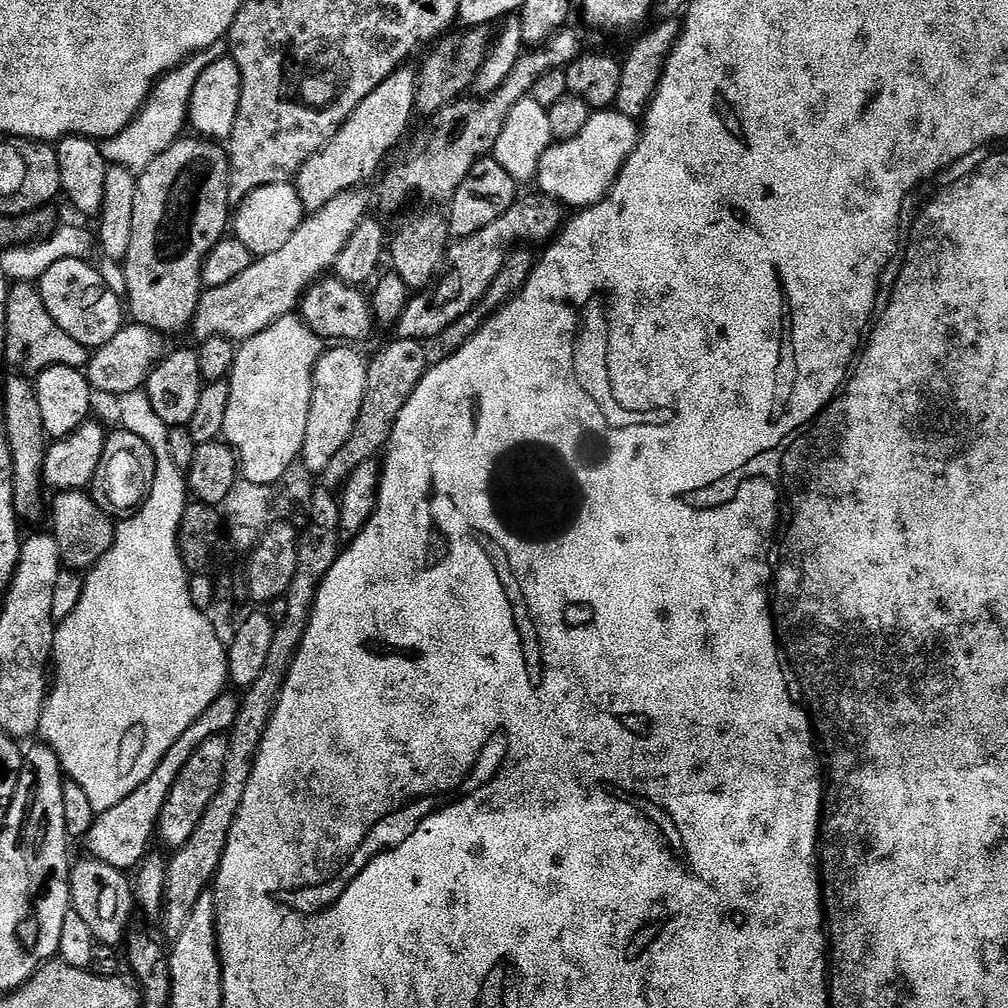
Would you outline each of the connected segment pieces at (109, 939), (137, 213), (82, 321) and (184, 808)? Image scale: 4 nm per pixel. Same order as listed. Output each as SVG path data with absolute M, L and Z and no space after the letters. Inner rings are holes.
M95 858L80 860L71 865L70 883L72 885L71 907L82 919L86 926L95 934L97 941L101 944L119 945L125 939L129 931L128 919L134 912L134 888L123 871L106 862ZM120 940L120 941L119 941Z
M192 134L175 140L146 170L136 177L134 196L134 230L130 234L128 257L122 261L126 276L126 308L137 324L153 328L161 334L180 332L189 327L202 295L200 275L204 260L219 240L225 239L230 228L228 192L232 187L230 157L215 140Z
M63 260L54 262L50 270L38 281L40 297L46 302L46 310L70 338L82 342L90 350L101 348L125 323L126 312L121 297L114 294L100 277L99 267L88 260Z
M227 735L215 736L202 742L202 746L198 746L198 750L194 750L194 758L190 758L190 762L186 762L186 766L182 766L182 770L170 790L166 806L162 806L158 825L158 840L161 840L168 850L181 848L186 842L186 838L190 838L190 834L194 834L198 822L202 822L202 814L206 810L206 806L210 806L210 798L214 798L214 794L218 794L218 786L222 786L222 774L226 770L227 757Z

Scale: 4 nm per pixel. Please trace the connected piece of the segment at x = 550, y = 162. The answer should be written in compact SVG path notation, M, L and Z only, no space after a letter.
M615 110L593 111L590 122L586 122L582 134L569 140L553 142L546 150L546 154L542 154L542 162L538 166L535 178L535 183L540 184L539 191L549 200L554 200L557 204L567 206L569 209L572 207L572 210L583 210L596 204L603 196L607 196L616 179L620 177L622 166L636 149L636 143L640 141L641 131L641 125L626 114Z

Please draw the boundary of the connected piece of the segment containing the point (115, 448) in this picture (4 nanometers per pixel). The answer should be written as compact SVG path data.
M122 426L108 432L108 441L102 450L102 462L98 462L98 474L90 485L92 500L103 512L113 518L124 518L136 511L154 486L156 455L154 450L138 434L130 434Z

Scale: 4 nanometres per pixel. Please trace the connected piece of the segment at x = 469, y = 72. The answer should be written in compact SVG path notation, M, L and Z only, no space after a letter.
M481 26L479 28L464 28L459 31L445 35L431 49L433 52L425 58L424 65L419 65L415 111L420 116L422 114L425 118L431 118L443 110L447 104L453 104L455 100L461 99L478 78L478 70L482 70L482 62L486 62L490 47L489 29Z

